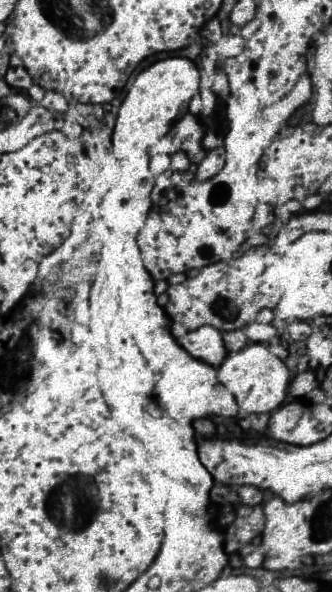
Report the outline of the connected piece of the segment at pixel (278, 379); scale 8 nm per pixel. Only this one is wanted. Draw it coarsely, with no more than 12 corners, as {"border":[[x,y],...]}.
{"border":[[266,343],[230,353],[218,381],[242,413],[272,413],[290,371]]}

